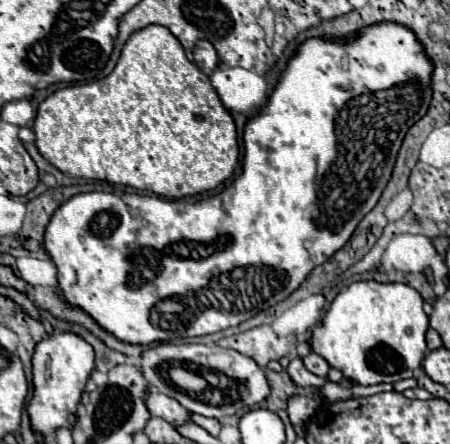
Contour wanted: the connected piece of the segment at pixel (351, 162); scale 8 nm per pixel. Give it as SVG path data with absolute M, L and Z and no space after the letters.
M381 21L367 25L355 33L353 39L345 43L335 43L331 39L323 37L311 37L305 39L297 53L289 59L285 71L281 73L267 105L247 121L245 133L243 133L243 145L245 145L245 157L243 157L243 169L241 175L227 185L219 195L207 197L207 199L194 200L167 199L157 195L137 195L137 193L79 193L65 201L51 217L47 231L45 231L45 249L49 251L51 259L57 265L59 271L59 285L61 285L61 297L71 301L73 305L81 305L95 317L95 321L107 329L109 333L115 333L121 341L131 341L133 345L149 345L153 341L169 341L175 337L197 337L197 335L209 335L223 331L227 327L239 325L259 311L265 311L273 307L275 303L287 299L303 281L305 277L331 257L331 253L339 251L355 231L355 225L363 219L365 213L369 213L375 203L379 201L387 181L391 179L391 171L395 167L397 153L401 149L401 143L407 135L407 131L429 111L431 105L431 75L433 75L433 61L425 51L425 45L417 39L417 35L393 21Z

